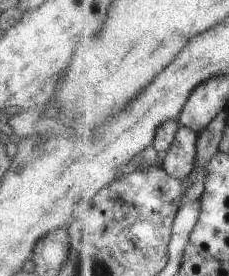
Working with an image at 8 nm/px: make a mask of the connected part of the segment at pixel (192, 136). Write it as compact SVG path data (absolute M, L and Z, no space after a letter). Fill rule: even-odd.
M180 127L169 152L163 156L162 168L176 179L184 179L195 168L199 133L187 127Z

